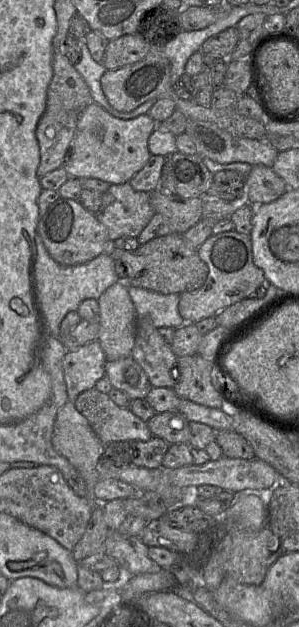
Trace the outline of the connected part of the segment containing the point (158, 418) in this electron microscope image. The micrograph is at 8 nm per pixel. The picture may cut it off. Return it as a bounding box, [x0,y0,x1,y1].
[147,412,189,444]

